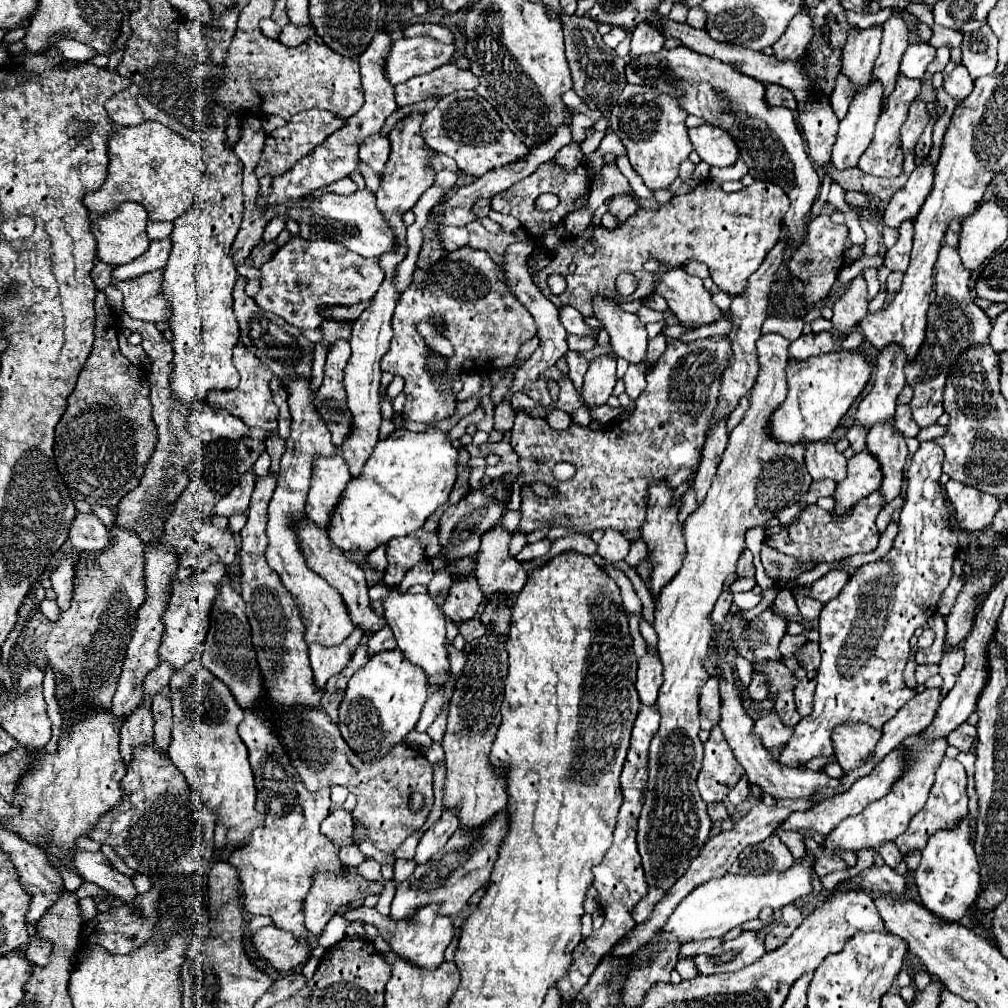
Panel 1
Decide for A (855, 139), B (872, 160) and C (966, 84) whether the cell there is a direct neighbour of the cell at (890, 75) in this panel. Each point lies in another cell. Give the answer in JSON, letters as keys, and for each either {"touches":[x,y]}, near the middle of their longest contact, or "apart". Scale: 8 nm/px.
{"A":{"touches":[882,91]},"B":{"touches":[891,92]},"C":"apart"}

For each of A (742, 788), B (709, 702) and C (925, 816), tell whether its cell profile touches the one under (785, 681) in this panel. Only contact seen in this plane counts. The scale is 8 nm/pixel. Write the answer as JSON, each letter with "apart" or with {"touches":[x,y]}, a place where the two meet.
{"A":"apart","B":"apart","C":"apart"}

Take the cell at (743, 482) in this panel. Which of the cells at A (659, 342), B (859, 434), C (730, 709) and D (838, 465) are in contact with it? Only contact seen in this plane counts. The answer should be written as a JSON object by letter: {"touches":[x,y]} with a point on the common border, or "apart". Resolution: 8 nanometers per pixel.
{"A":"apart","B":"apart","C":{"touches":[705,658]},"D":{"touches":[805,464]}}

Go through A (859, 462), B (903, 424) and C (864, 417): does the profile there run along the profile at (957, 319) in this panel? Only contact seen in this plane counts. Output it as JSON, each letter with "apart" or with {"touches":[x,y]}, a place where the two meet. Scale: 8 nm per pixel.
{"A":"apart","B":{"touches":[913,417]},"C":{"touches":[904,373]}}

